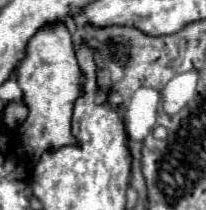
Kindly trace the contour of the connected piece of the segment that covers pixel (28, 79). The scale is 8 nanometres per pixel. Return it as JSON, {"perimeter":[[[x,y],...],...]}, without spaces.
{"perimeter":[[[54,25],[38,31],[28,43],[26,59],[18,65],[16,77],[24,93],[24,103],[30,109],[26,121],[20,127],[22,149],[38,159],[50,147],[64,147],[70,143],[76,145],[78,141],[70,133],[70,119],[72,105],[80,91],[80,69],[68,29],[64,25]]]}

